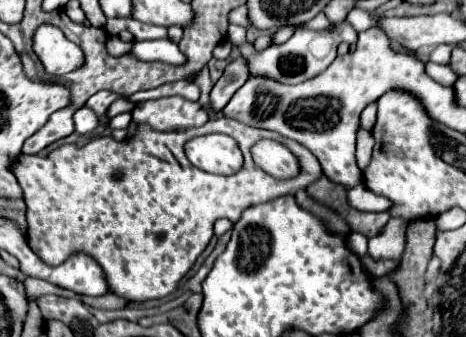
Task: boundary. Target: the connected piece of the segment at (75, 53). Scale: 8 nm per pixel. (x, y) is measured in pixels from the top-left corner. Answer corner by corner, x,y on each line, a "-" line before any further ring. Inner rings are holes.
46,23
36,29
32,49
50,75
64,75
84,61
82,51
58,27

